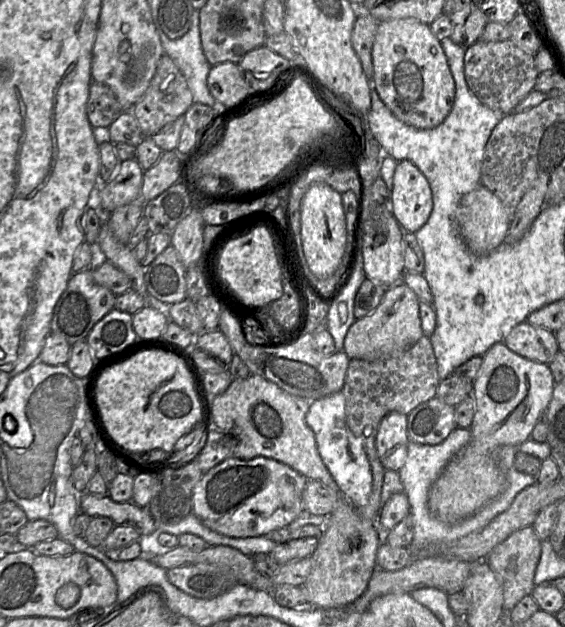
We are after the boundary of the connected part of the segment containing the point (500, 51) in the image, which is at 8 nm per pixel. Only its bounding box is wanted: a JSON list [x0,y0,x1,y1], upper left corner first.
[464,39,540,114]

